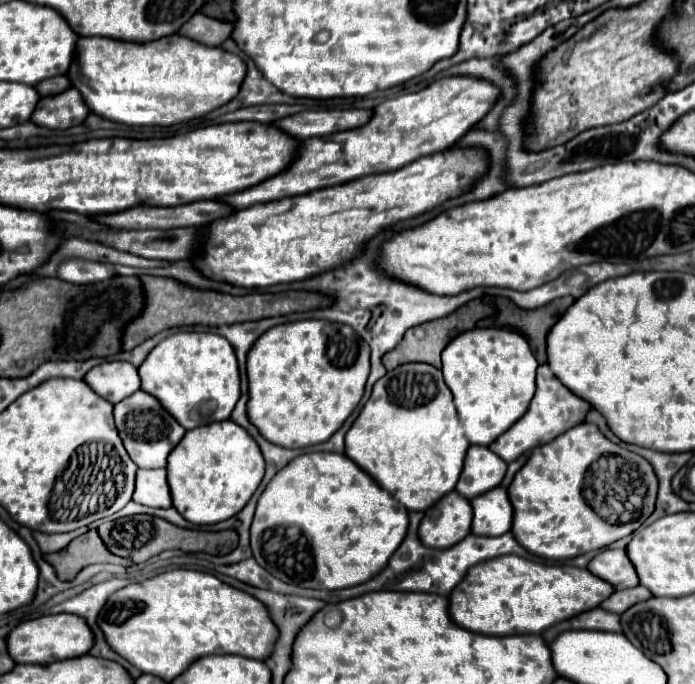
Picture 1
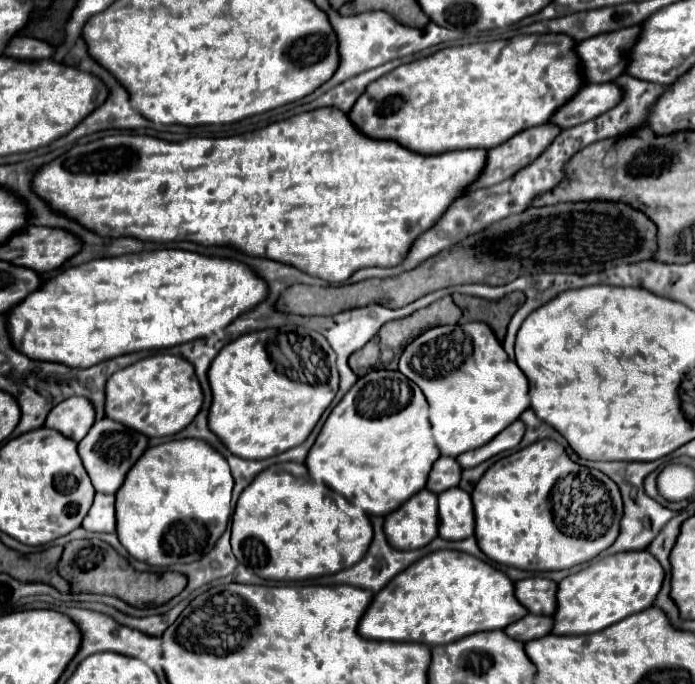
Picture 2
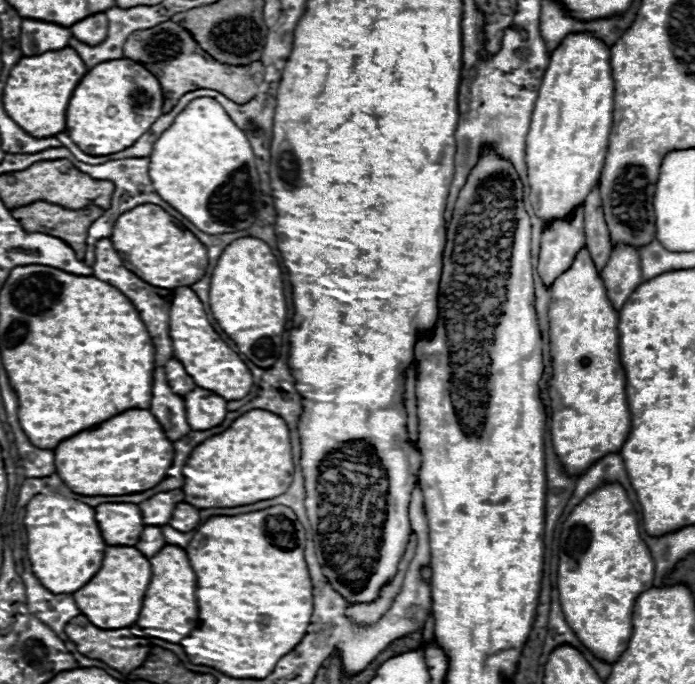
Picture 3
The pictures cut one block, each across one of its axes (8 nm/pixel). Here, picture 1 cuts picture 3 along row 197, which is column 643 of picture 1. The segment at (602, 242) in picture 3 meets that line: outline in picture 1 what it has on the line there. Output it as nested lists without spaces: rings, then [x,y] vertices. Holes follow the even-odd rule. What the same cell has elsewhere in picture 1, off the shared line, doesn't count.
[[[634,586],[628,590],[616,590],[610,598],[606,598],[606,602],[602,602],[602,610],[610,610],[616,614],[626,612],[630,606],[648,600],[652,594],[644,588],[644,586]]]

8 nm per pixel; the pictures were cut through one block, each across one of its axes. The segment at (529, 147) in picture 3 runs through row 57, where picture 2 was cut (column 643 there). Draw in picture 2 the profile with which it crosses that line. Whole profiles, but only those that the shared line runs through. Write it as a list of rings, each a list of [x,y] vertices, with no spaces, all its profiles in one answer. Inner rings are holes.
[[[622,552],[614,556],[606,556],[580,570],[578,574],[566,576],[558,584],[558,606],[554,612],[552,634],[590,634],[600,632],[630,614],[642,612],[652,606],[652,600],[660,592],[664,580],[664,570],[658,560],[646,552]]]

